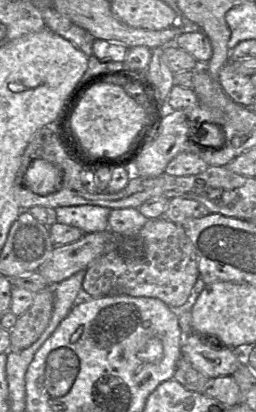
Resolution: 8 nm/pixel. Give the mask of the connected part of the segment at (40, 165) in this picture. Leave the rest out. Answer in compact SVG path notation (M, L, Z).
M42 158L33 160L24 174L24 186L41 196L59 191L62 180L62 169Z

